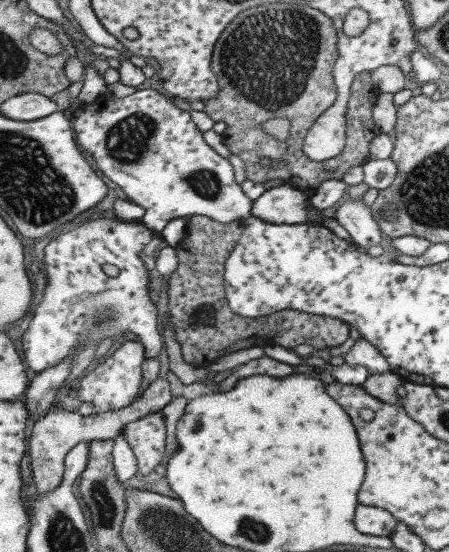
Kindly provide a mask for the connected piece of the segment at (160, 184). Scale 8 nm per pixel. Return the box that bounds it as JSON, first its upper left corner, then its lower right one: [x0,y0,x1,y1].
[72,88,255,234]

